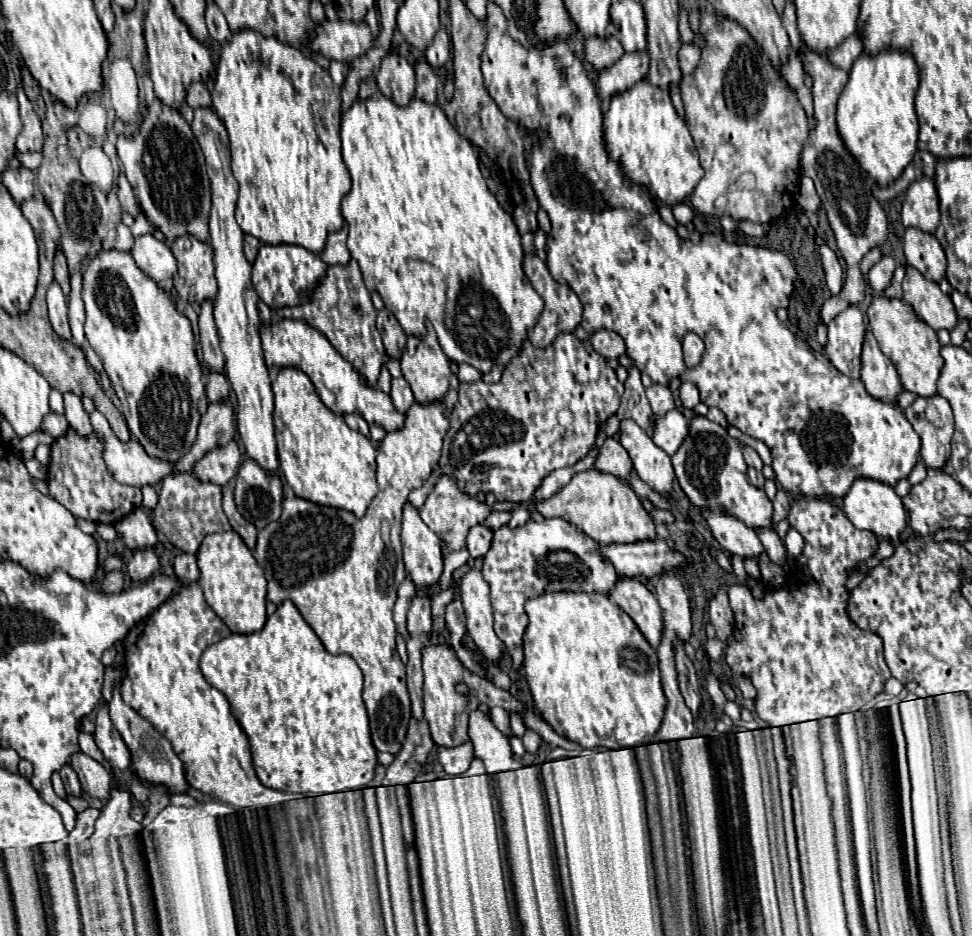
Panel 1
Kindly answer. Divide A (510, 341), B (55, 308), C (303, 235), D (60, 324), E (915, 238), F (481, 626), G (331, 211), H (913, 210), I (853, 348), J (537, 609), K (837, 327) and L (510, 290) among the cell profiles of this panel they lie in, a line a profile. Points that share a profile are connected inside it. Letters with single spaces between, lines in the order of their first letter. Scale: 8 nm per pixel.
A L
B D
C G
E
F
H
I K
J

